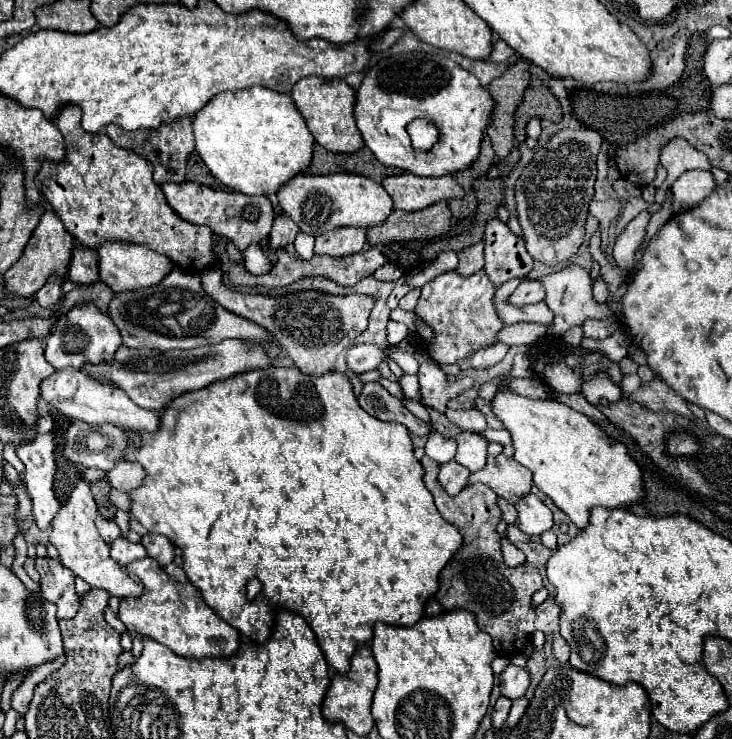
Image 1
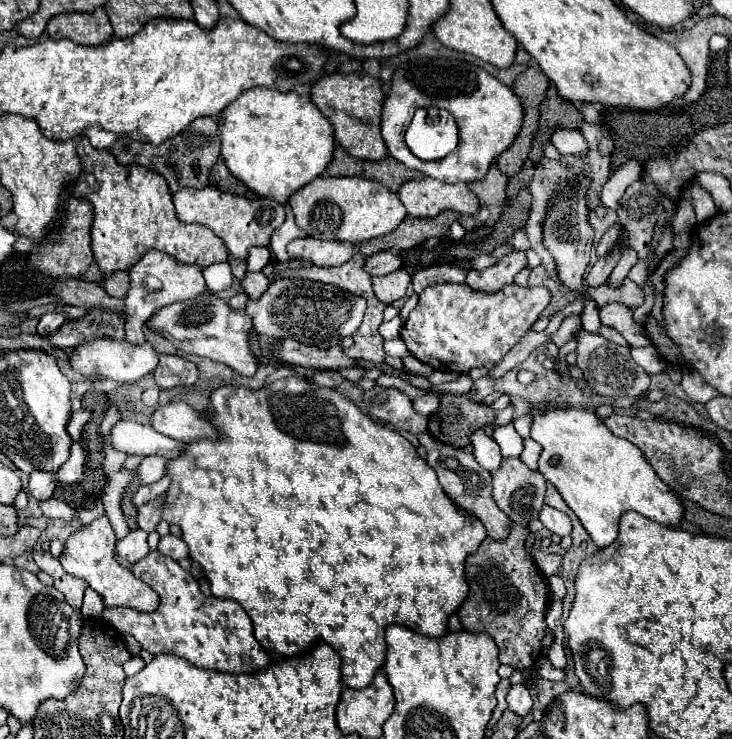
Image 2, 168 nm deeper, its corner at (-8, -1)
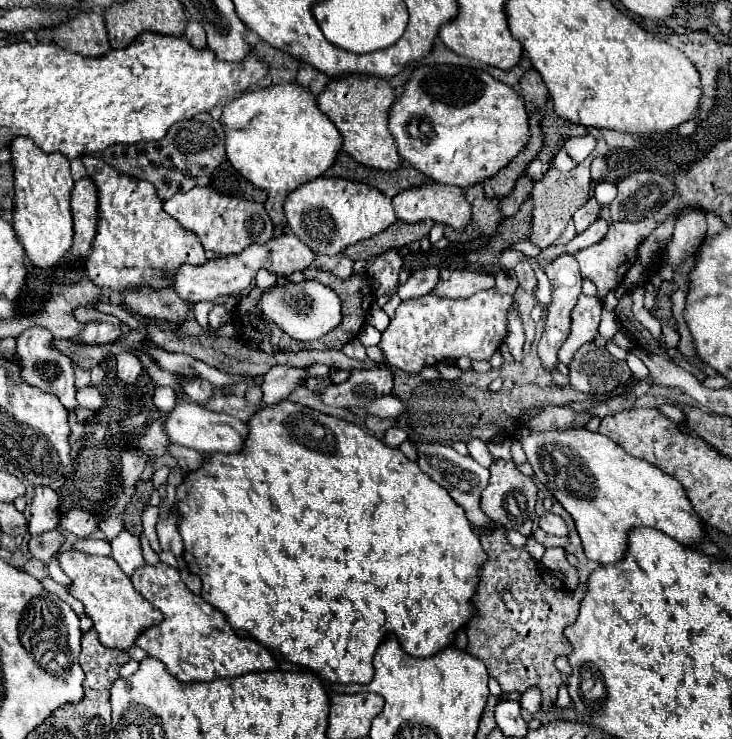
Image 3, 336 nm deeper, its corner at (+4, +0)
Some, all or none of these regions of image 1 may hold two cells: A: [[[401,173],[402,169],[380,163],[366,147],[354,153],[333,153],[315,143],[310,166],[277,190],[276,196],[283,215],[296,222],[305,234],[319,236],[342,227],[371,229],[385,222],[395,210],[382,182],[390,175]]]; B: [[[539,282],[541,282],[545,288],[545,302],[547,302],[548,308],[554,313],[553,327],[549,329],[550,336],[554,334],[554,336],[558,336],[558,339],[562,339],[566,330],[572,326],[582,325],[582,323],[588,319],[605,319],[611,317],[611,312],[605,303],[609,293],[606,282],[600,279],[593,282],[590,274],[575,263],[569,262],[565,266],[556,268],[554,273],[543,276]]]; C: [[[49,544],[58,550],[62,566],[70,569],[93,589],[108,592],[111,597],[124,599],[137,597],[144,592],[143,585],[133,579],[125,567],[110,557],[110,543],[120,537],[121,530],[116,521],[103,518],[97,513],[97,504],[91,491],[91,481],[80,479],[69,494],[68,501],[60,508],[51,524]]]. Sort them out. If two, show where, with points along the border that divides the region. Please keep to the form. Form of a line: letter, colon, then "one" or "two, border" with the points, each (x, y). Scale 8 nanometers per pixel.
A: two, border (303, 173), (328, 174), (351, 172), (363, 174), (381, 183)
B: two, border (593, 282), (592, 296), (599, 303), (605, 303)
C: two, border (98, 514), (94, 518), (95, 527), (99, 535), (109, 545)

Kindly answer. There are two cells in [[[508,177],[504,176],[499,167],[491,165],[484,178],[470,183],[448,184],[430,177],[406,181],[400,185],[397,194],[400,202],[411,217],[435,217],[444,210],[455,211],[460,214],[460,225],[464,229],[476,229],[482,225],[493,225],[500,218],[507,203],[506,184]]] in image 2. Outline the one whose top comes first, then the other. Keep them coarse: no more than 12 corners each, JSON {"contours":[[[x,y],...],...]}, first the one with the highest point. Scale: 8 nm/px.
{"contours":[[[495,164],[468,183],[479,199],[464,229],[495,224],[508,200],[508,177]],[[425,176],[397,194],[411,217],[444,210],[472,215],[479,199],[467,183]]]}

